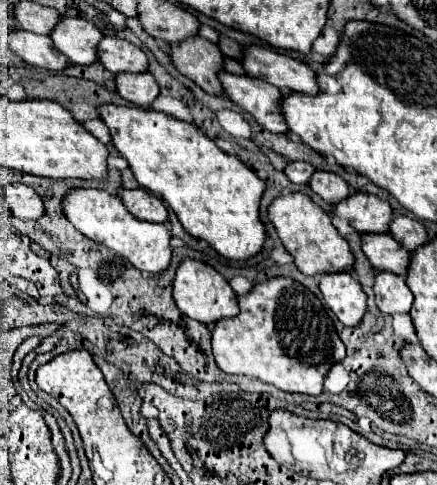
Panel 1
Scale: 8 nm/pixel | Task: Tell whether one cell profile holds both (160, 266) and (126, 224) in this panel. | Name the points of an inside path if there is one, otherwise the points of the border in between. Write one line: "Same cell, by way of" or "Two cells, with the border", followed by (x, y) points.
Same cell, by way of (141, 244)

